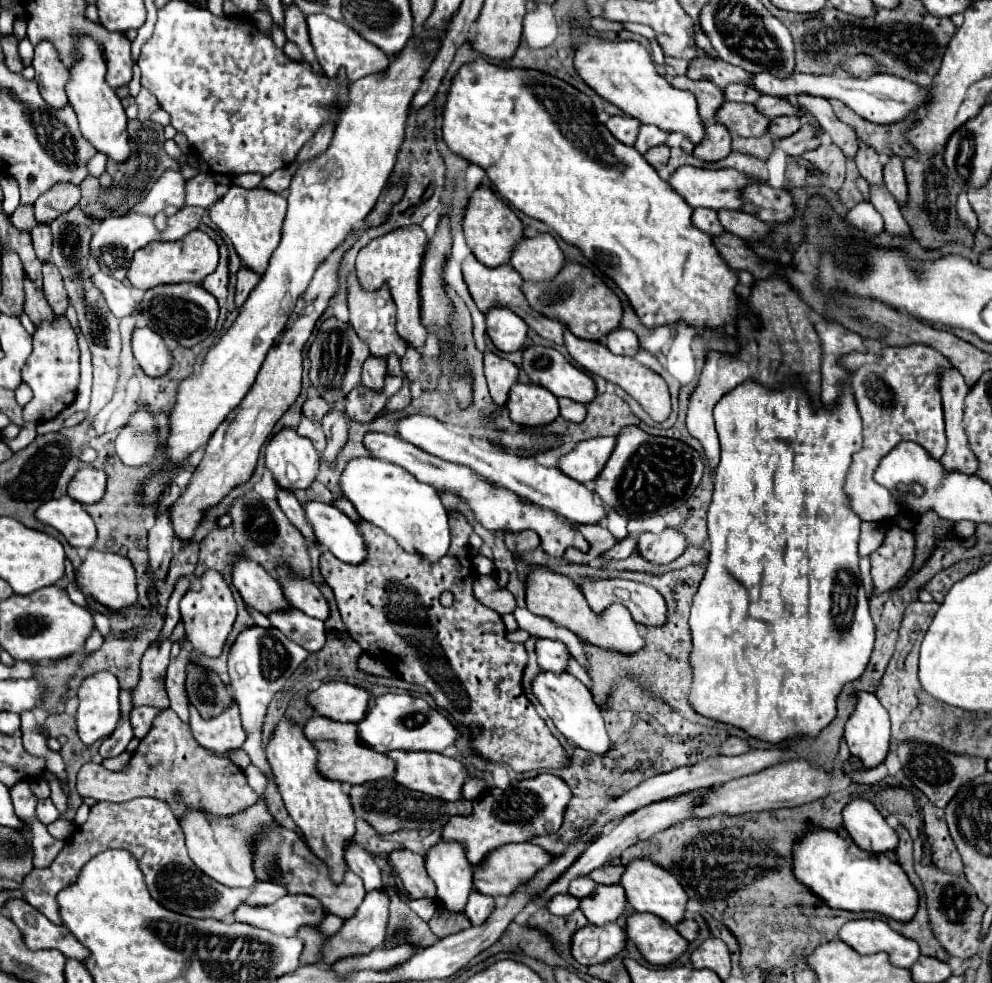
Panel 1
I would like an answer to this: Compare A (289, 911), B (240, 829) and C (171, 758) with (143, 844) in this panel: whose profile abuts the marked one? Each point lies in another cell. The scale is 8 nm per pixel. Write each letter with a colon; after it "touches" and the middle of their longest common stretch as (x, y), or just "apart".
A: touches (235, 909)
B: touches (199, 868)
C: touches (144, 796)

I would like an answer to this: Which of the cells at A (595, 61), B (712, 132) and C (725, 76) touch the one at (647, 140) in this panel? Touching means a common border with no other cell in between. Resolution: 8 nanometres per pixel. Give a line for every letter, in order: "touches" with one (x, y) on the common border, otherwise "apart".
A: touches (656, 127)
B: apart
C: apart

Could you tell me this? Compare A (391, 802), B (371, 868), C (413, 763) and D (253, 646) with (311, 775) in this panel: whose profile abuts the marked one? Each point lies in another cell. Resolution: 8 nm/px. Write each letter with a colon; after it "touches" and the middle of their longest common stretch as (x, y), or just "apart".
A: touches (352, 805)
B: touches (344, 854)
C: apart
D: touches (269, 765)

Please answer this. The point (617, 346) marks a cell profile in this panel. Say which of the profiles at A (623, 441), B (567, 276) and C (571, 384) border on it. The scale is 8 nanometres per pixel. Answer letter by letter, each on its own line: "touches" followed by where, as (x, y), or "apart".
A: apart
B: touches (609, 332)
C: apart

